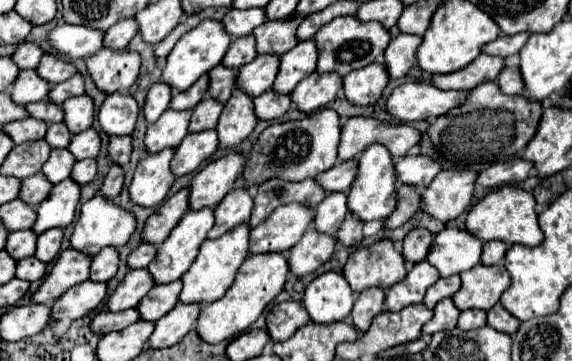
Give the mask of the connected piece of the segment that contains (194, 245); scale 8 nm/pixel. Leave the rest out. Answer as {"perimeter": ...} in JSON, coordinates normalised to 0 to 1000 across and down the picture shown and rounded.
{"perimeter":[[[350,579],[350,584],[325,584],[325,596],[315,607],[315,618],[301,634],[301,645],[294,651],[294,662],[276,684],[273,695],[273,712],[266,717],[266,729],[259,734],[259,751],[262,762],[269,767],[269,784],[280,789],[280,784],[297,784],[297,778],[308,778],[315,773],[329,740],[339,729],[343,706],[346,706],[346,690],[353,679],[353,668],[360,662],[364,640],[371,634],[374,623],[374,590],[371,579]]]}

